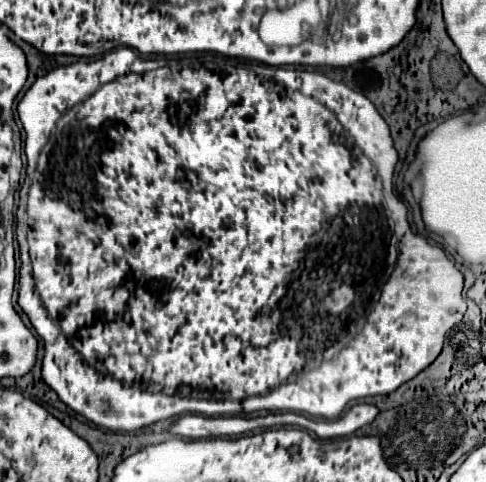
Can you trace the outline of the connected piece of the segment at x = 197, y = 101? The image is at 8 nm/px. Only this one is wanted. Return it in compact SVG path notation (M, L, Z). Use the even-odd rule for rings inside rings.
M120 46L120 47L117 47L117 48L115 48L115 49L113 49L113 50L111 50L111 51L109 51L109 52L107 52L107 53L105 53L105 54L103 54L103 56L100 56L100 57L99 57L99 58L97 58L97 60L93 60L93 62L83 62L83 60L77 60L77 62L73 62L73 64L63 64L63 66L57 66L57 68L53 68L53 70L49 70L49 72L47 72L47 74L45 74L45 76L41 76L41 78L37 78L37 80L35 80L35 84L33 84L33 86L31 86L31 88L29 88L29 90L27 90L27 92L25 92L25 96L23 96L23 98L21 98L21 102L19 102L19 106L17 106L17 110L19 110L19 118L21 118L21 124L23 124L23 130L25 130L25 154L27 154L27 162L28 162L28 166L27 166L27 170L26 170L26 172L27 172L27 174L28 174L28 175L32 175L32 174L33 174L33 173L35 173L35 172L36 172L36 170L37 170L37 176L35 176L35 180L33 180L33 182L31 182L31 188L29 188L29 202L27 202L27 214L29 214L29 232L27 232L27 234L16 234L16 239L17 239L17 241L18 241L18 244L19 244L19 250L20 250L20 251L23 251L23 252L21 252L21 253L25 253L25 254L21 254L21 260L22 260L22 265L21 265L21 276L19 276L19 282L21 282L21 288L19 288L19 306L21 306L21 310L23 310L23 312L25 312L25 314L27 314L27 316L29 316L29 320L31 320L31 324L33 324L33 328L35 328L35 332L37 332L37 334L39 334L39 336L41 336L41 338L43 338L43 342L45 342L45 358L43 358L43 380L45 380L45 382L47 382L47 384L49 384L49 386L51 386L51 388L53 388L53 390L55 390L55 392L57 392L57 396L59 396L59 398L61 398L61 400L63 400L63 402L65 402L65 404L67 404L67 406L71 406L71 408L73 408L73 410L75 410L75 412L77 412L77 414L81 414L81 416L85 416L85 418L87 418L87 420L89 420L89 422L93 422L93 424L97 424L97 426L103 426L103 428L109 428L109 430L115 430L115 432L133 432L133 430L139 430L139 428L145 428L145 426L149 426L149 424L153 424L153 422L157 422L157 420L167 420L167 418L173 418L173 416L179 416L179 414L187 414L187 412L193 412L193 414L205 414L205 416L237 416L237 414L251 414L251 412L261 412L261 410L265 410L265 412L299 412L299 414L311 414L311 416L317 416L317 418L329 418L329 420L331 420L331 418L337 418L337 416L339 416L339 414L341 414L341 410L343 410L343 408L345 408L345 406L347 406L347 402L351 402L351 400L357 400L357 398L365 398L365 396L377 396L377 394L389 394L389 392L393 392L393 390L397 390L397 388L399 388L399 386L401 386L401 384L405 384L405 382L409 382L409 380L411 380L411 378L415 378L415 376L417 376L417 374L419 374L419 372L421 372L421 370L425 370L425 368L427 368L427 366L429 366L429 364L431 364L431 362L433 362L433 360L435 360L435 358L437 358L437 356L439 356L439 352L441 352L441 348L443 348L443 342L445 342L445 334L447 334L447 330L449 330L449 328L451 328L451 326L455 326L455 324L457 324L457 322L461 322L461 320L463 320L463 314L465 314L465 310L467 310L467 304L465 304L465 308L463 308L463 296L461 296L461 292L463 292L463 274L461 274L461 272L459 272L459 270L457 270L457 268L455 268L455 264L453 264L453 262L451 262L451 260L449 260L449 258L447 258L447 256L445 256L445 252L443 252L443 250L441 250L441 248L437 248L437 246L431 246L431 244L429 244L429 242L427 242L427 240L425 240L425 238L421 238L421 236L417 236L417 234L413 234L413 232L411 232L411 230L409 230L409 222L407 222L407 206L405 206L405 204L403 204L403 202L401 202L401 200L399 200L399 198L397 198L397 196L395 196L395 192L393 192L393 172L395 172L395 164L397 164L397 160L399 160L399 154L397 154L397 150L395 150L395 146L393 146L393 138L391 138L391 132L389 132L389 126L387 126L387 122L385 122L385 120L383 120L383 118L381 118L381 114L379 114L379 112L377 112L377 108L375 108L375 106L373 106L373 104L371 104L371 102L369 102L369 100L367 100L367 98L365 98L365 96L363 96L363 94L359 94L359 92L355 92L355 90L351 90L351 88L347 88L347 86L345 86L345 84L343 84L343 82L335 82L335 80L331 80L331 78L327 78L327 76L325 76L325 74L317 74L317 72L307 72L307 70L283 70L283 68L277 68L277 70L275 70L275 68L273 68L273 66L263 66L263 64L255 64L255 62L243 62L243 60L241 60L241 58L231 58L231 56L221 56L221 54L215 54L215 52L203 52L203 54L179 54L179 56L173 56L173 58L171 58L171 60L165 60L165 64L164 64L164 63L163 63L163 62L159 62L159 61L157 61L157 60L147 60L147 59L143 59L143 58L141 58L141 57L140 57L140 56L139 56L139 55L138 55L138 54L135 54L135 52L133 52L133 49L132 49L132 48L129 48L129 47L127 47L127 46ZM295 78L297 78L297 80L299 80L299 84L297 84L297 86L299 86L299 90L303 90L303 94L301 94L301 92L299 92L299 90L291 90L291 88L293 88L293 86L295 86ZM383 190L385 190L385 198L387 198L387 204L389 204L389 210L391 210L391 218L393 218L393 222L395 222L395 232L393 232L393 230L391 230L391 228L389 228L389 222L387 222L387 228L385 228L385 214L387 214L387 212L385 212L385 202L383 202ZM35 284L37 284L37 292L39 292L39 294L37 294L37 296L41 296L41 300L43 300L43 302L41 302L41 304L35 304ZM345 338L353 338L353 340L351 340L351 342L349 342L349 346L347 346L347 348L343 348L343 342L345 342ZM199 398L231 398L231 400L209 400L209 404L189 404L189 400L197 400L197 402L201 402L201 400L199 400Z

